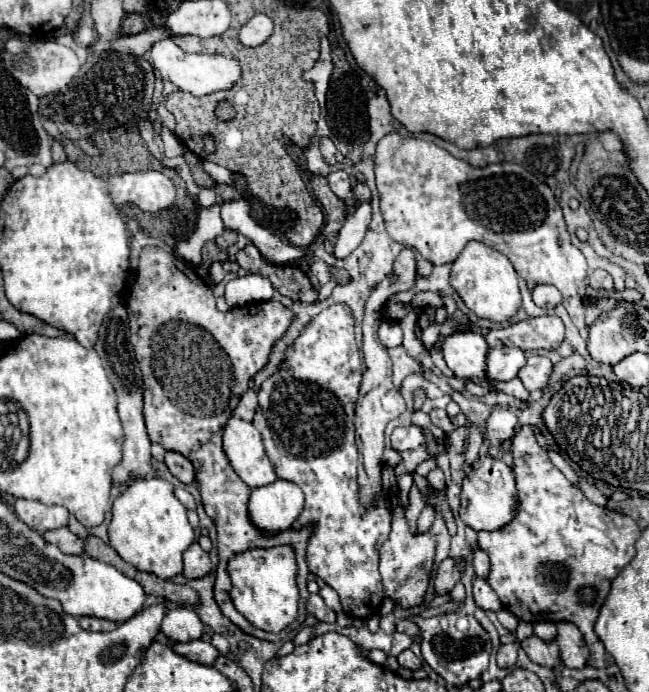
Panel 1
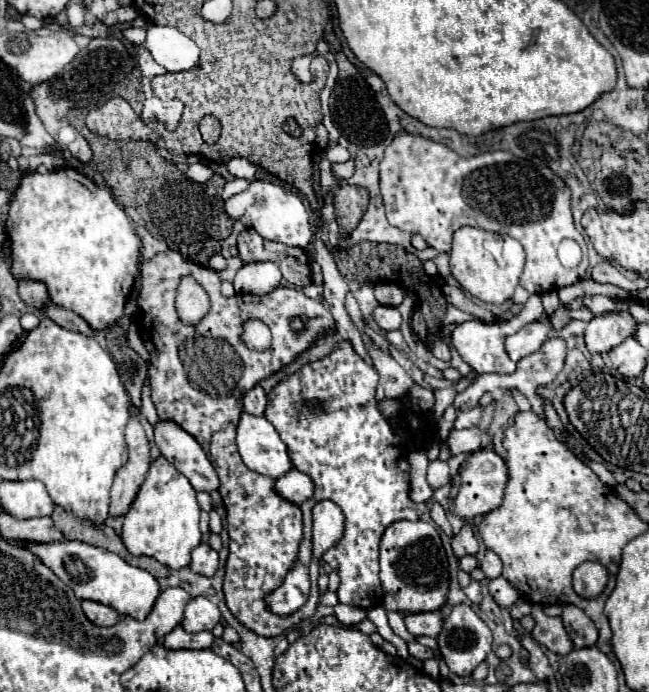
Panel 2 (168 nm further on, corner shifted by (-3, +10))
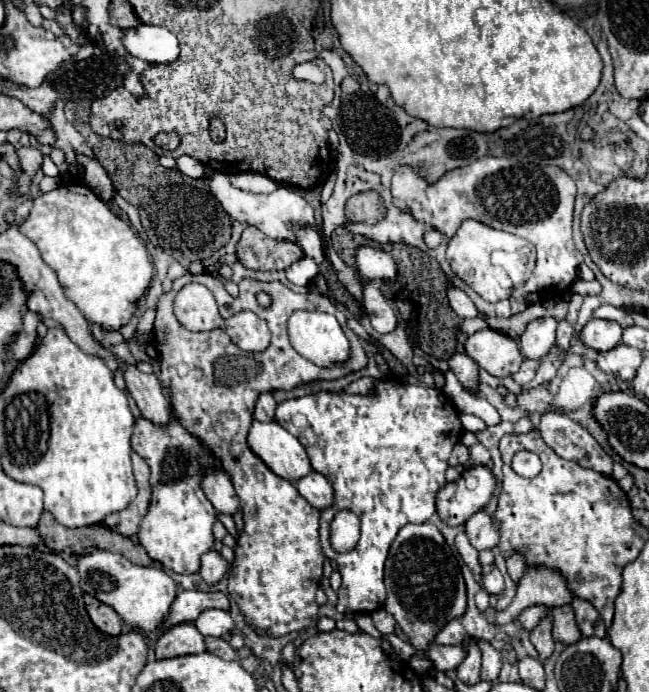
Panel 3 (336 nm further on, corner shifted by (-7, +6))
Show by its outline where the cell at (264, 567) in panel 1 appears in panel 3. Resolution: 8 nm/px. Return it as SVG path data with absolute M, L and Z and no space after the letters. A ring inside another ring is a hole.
M379 381L373 397L367 397L367 395L347 395L345 391L319 391L319 393L313 393L313 395L305 395L305 397L281 401L281 403L277 405L275 421L277 421L283 429L287 429L291 435L295 435L295 437L299 439L299 443L305 447L305 451L307 451L307 455L309 455L309 461L311 461L313 471L325 475L327 481L333 485L333 491L335 491L333 505L327 507L327 509L323 509L323 511L321 511L321 519L319 519L321 551L323 551L323 555L325 555L327 559L331 559L331 561L337 563L339 573L341 573L341 577L343 577L343 583L341 583L341 587L339 587L339 591L337 591L339 601L337 601L335 609L337 609L339 613L371 613L371 611L381 609L383 603L385 603L383 565L385 565L387 551L389 551L389 547L391 547L397 531L399 531L403 525L407 525L407 523L425 523L425 521L429 521L431 515L433 515L435 509L437 509L437 493L439 493L439 489L447 483L447 481L445 481L445 469L449 467L449 465L447 465L447 457L449 457L453 445L459 441L459 435L463 435L463 427L461 427L461 423L459 423L459 413L457 413L457 409L455 409L453 403L449 403L447 397L445 397L441 391L437 391L435 387L429 387L429 389L425 389L425 387L421 387L421 385L407 385L407 387L403 387L403 385L397 385L397 383L393 383L393 381ZM341 509L349 509L349 511L353 511L353 513L361 519L361 539L359 539L357 547L355 547L351 553L337 555L337 553L331 549L331 545L329 545L329 523L331 523L333 515L335 515L337 511L341 511Z

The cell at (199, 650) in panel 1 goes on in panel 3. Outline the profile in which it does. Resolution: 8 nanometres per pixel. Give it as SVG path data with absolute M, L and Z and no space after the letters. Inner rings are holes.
M181 623L181 625L171 627L155 643L157 659L203 653L203 651L207 651L205 637L195 629L193 623Z

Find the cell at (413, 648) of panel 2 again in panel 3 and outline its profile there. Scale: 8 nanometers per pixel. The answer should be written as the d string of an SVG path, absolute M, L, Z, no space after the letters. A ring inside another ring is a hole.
M433 643L427 649L427 657L437 671L447 671L447 669L455 669L459 665L459 661L463 661L463 649L457 645Z

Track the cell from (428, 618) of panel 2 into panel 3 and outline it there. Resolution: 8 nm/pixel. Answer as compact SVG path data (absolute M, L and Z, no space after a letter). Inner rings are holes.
M453 619L453 621L449 621L449 623L435 635L435 643L439 643L439 645L459 645L459 643L463 641L463 637L465 637L463 625L461 625L457 619Z

